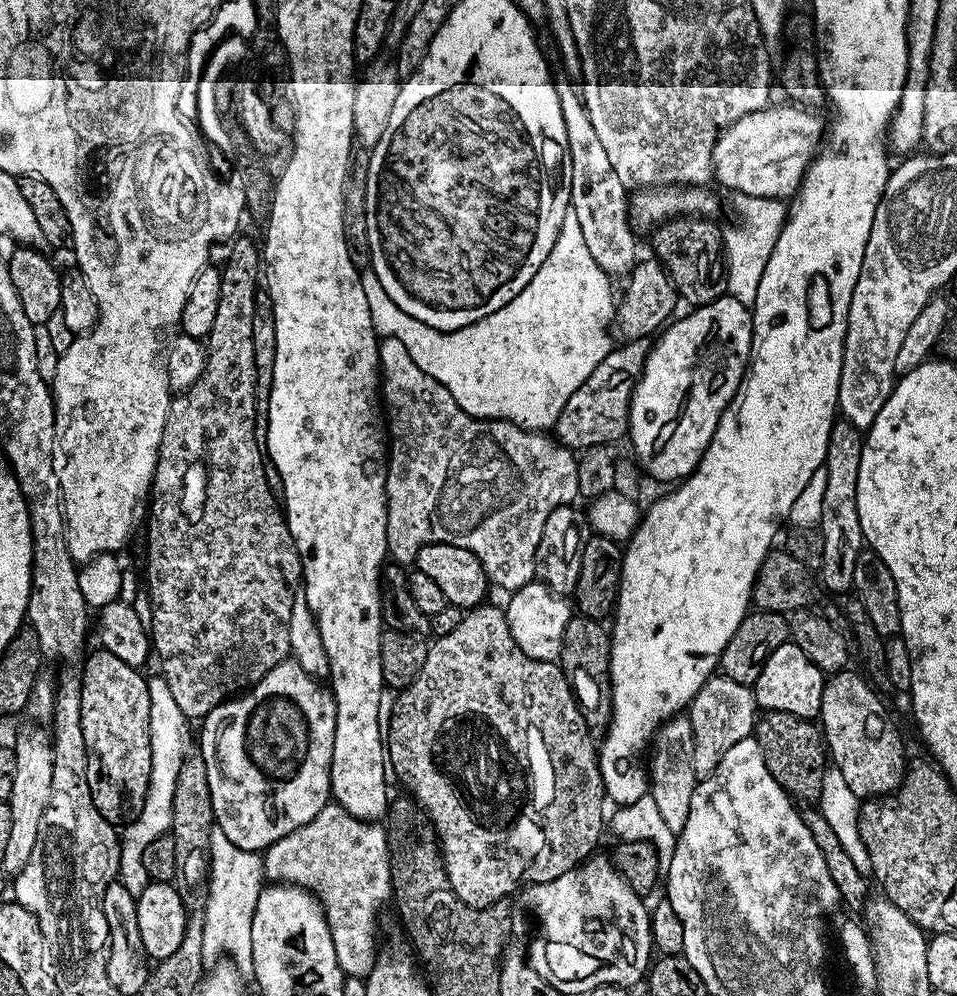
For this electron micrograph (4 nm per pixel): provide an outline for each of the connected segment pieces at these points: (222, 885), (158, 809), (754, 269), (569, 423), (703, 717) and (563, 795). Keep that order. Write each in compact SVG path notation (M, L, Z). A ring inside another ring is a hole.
M213 825L210 834L210 854L208 855L208 892L207 904L204 911L203 924L203 958L205 963L215 963L220 954L228 954L231 963L236 966L241 976L248 978L253 972L253 939L251 927L253 925L254 910L264 886L263 857L252 851L242 850L226 837L220 827Z
M163 675L147 677L150 690L150 782L145 794L145 802L136 819L125 823L120 836L120 874L119 883L134 894L139 894L150 883L142 866L142 854L154 838L165 835L172 826L172 803L174 802L175 783L179 771L190 755L188 749L188 717L178 710L170 686L166 686Z
M737 195L736 216L740 221L723 229L724 258L726 261L726 292L738 302L752 306L758 298L758 286L762 282L762 270L774 254L778 234L782 234L788 218L788 204L783 200Z
M647 339L630 340L613 347L612 351L594 366L590 378L562 406L554 429L555 439L565 448L583 450L590 446L612 446L615 440L624 440L628 434L628 411L632 401L632 391L640 379L650 347Z
M713 674L688 705L686 715L694 734L692 765L697 777L703 778L716 769L718 762L722 762L730 746L735 746L737 742L747 740L753 735L758 719L756 693L747 684L734 682L722 674Z
M481 602L476 607L467 609L461 622L450 634L435 637L428 644L426 662L422 662L422 670L418 670L414 682L399 689L395 697L393 716L386 729L386 760L390 765L391 775L393 772L409 788L407 791L411 799L420 805L424 815L428 817L436 833L444 869L454 894L466 906L478 909L501 903L508 898L504 896L510 895L523 880L525 885L531 886L562 878L562 874L583 864L599 849L596 847L600 844L600 835L604 830L606 832L606 793L600 773L598 744L582 718L580 707L576 705L576 695L572 693L572 687L564 677L564 669L551 660L535 660L522 654L518 642L514 642L514 634L510 634L505 609L495 608L488 603Z

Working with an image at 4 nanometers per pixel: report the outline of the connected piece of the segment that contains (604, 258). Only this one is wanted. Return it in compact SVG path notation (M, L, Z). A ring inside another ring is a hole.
M563 82L557 83L558 98L562 106L562 118L566 122L566 138L568 139L568 159L570 165L570 210L578 214L578 222L582 225L582 235L586 237L586 246L590 246L590 258L598 262L598 266L609 277L623 277L632 271L638 263L636 256L636 236L629 219L629 193L624 183L614 174L614 166L610 166L610 157L594 131L594 122L590 122L581 95Z

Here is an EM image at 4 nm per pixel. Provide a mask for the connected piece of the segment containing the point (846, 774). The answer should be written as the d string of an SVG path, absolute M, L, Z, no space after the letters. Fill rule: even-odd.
M852 671L825 679L818 724L827 755L852 793L861 798L883 798L893 795L904 780L904 740L887 706L880 701L881 693L859 671Z

